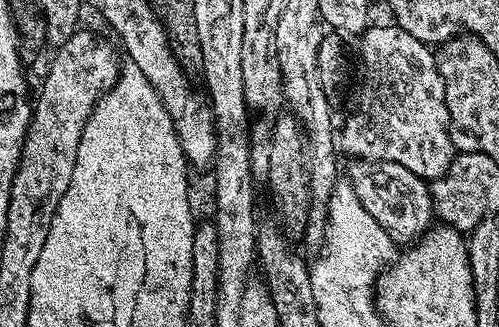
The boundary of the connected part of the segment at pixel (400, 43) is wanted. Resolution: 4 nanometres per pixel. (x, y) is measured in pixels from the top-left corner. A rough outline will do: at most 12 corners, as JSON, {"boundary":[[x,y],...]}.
{"boundary":[[395,23],[359,37],[348,158],[431,182],[454,159],[433,49]]}

